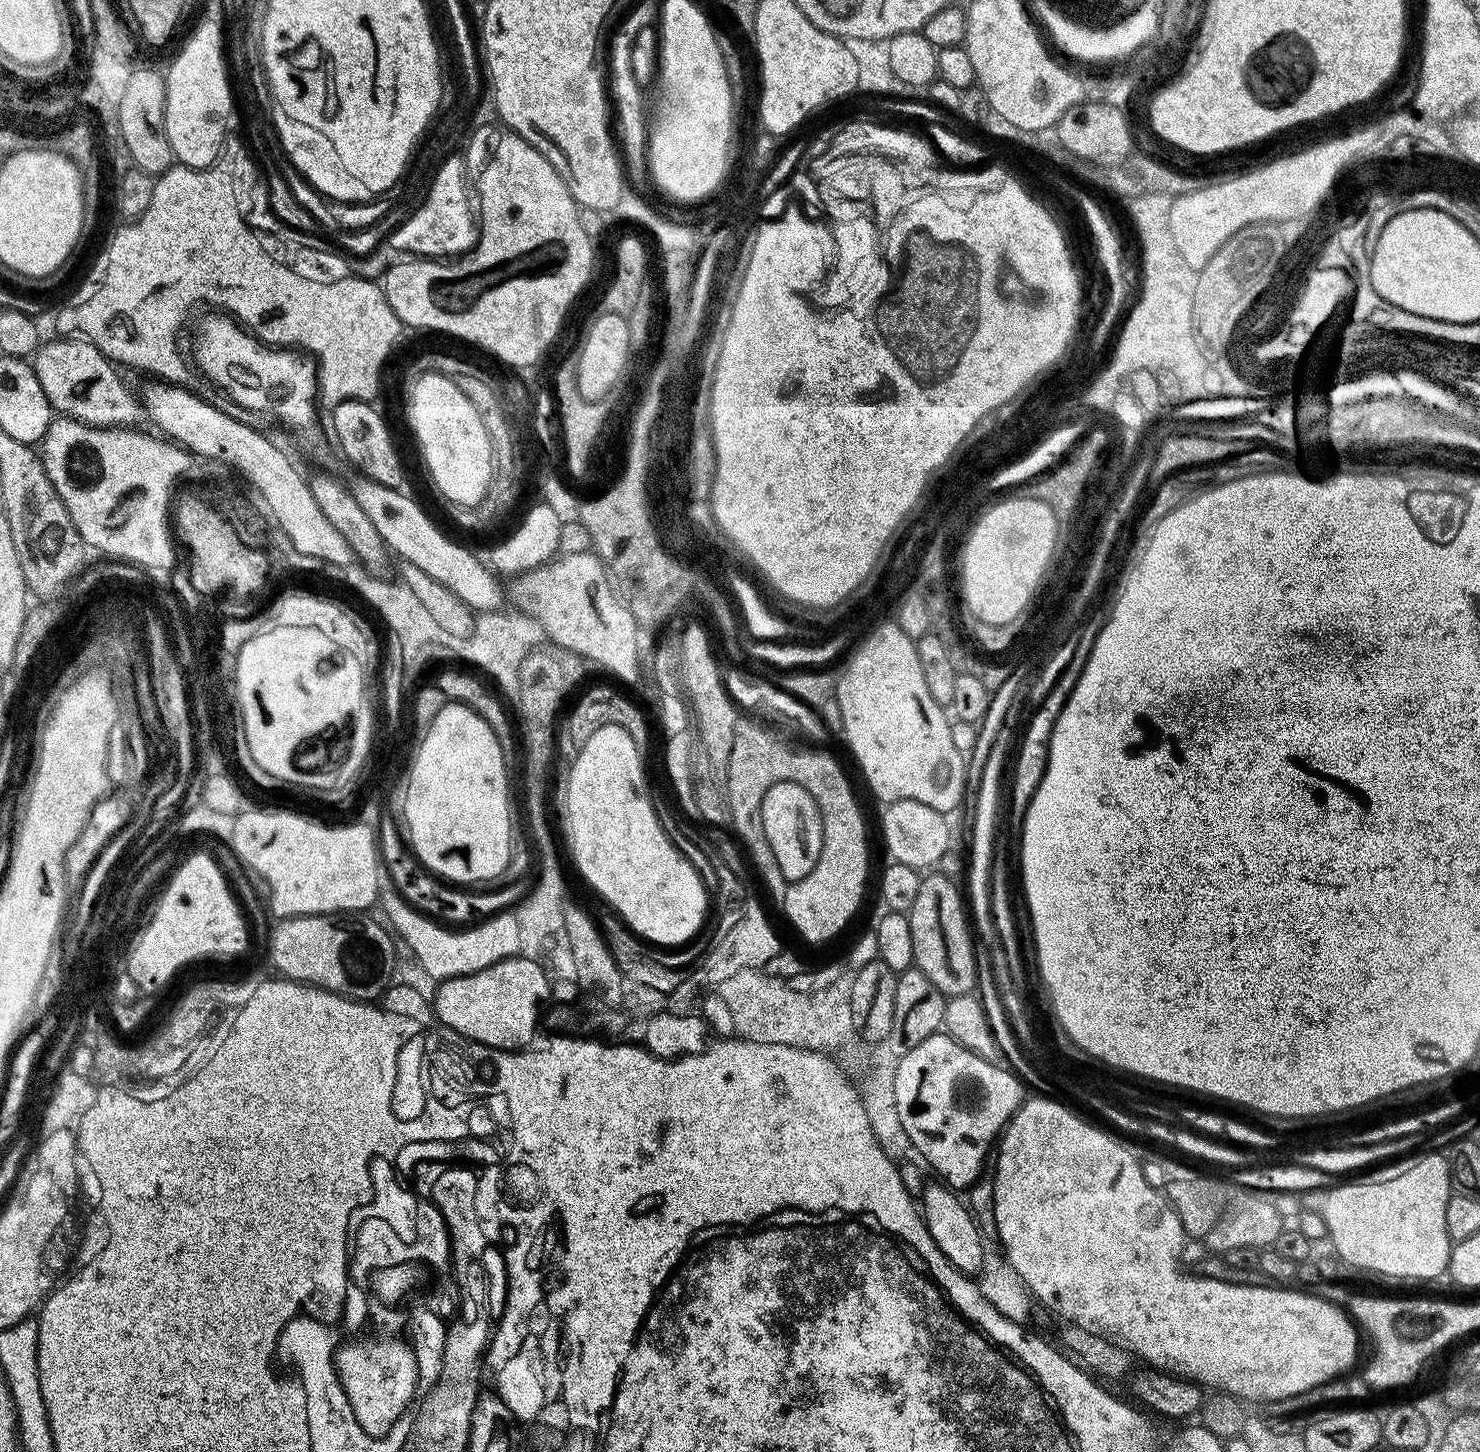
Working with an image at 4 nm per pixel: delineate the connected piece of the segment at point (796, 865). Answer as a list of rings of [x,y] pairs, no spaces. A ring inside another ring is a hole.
[[[774,782],[770,790],[760,803],[760,817],[762,818],[762,830],[766,836],[766,841],[774,852],[774,861],[778,862],[778,867],[788,882],[806,878],[810,870],[818,862],[818,854],[822,854],[822,818],[818,814],[818,806],[802,786],[794,786],[794,782]]]

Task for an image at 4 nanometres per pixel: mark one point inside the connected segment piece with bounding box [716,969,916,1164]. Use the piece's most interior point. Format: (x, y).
(762, 1009)

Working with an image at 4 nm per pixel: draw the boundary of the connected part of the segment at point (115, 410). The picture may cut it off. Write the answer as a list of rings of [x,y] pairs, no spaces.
[[[55,338],[41,343],[34,353],[36,377],[42,386],[42,394],[51,402],[60,416],[81,420],[95,428],[123,428],[136,426],[146,413],[143,403],[124,385],[115,372],[113,361],[83,338]]]

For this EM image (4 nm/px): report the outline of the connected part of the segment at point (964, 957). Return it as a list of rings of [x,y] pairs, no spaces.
[[[939,872],[927,873],[920,881],[917,901],[907,913],[913,939],[913,963],[946,998],[972,992],[976,982],[972,932],[965,903],[963,906],[955,885],[953,879]]]

